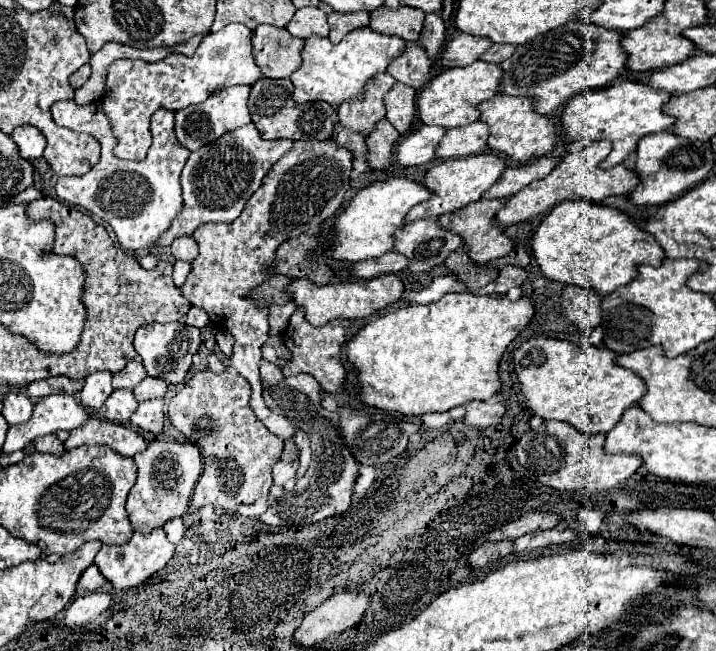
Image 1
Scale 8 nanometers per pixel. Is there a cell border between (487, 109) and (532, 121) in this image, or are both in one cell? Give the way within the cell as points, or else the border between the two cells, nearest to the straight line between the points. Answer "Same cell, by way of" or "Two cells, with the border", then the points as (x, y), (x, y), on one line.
Same cell, by way of (517, 118), (529, 118)

